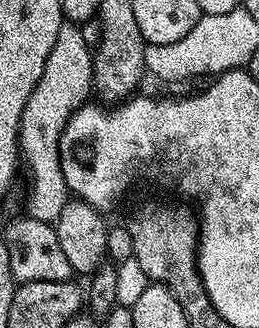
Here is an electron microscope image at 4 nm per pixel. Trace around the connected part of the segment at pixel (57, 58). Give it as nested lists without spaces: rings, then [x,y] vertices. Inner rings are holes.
[[[66,22],[58,30],[58,38],[54,38],[54,46],[50,50],[50,58],[46,58],[46,68],[42,70],[42,78],[38,78],[38,86],[30,94],[20,119],[20,155],[23,167],[28,167],[28,208],[27,215],[33,216],[38,222],[55,225],[58,214],[62,214],[62,206],[70,199],[66,186],[66,178],[62,174],[62,158],[60,157],[60,139],[66,122],[76,111],[89,103],[93,95],[92,57],[90,44],[84,41],[81,25]]]

